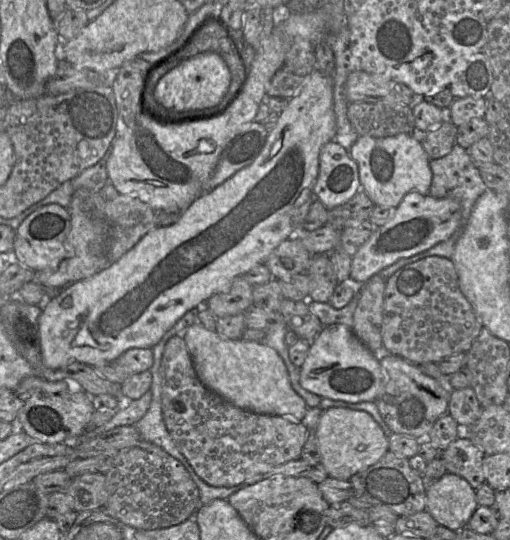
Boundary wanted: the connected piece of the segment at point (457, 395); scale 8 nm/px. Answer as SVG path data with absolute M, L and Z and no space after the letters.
M472 387L451 391L448 413L458 425L471 426L480 417L482 410Z

